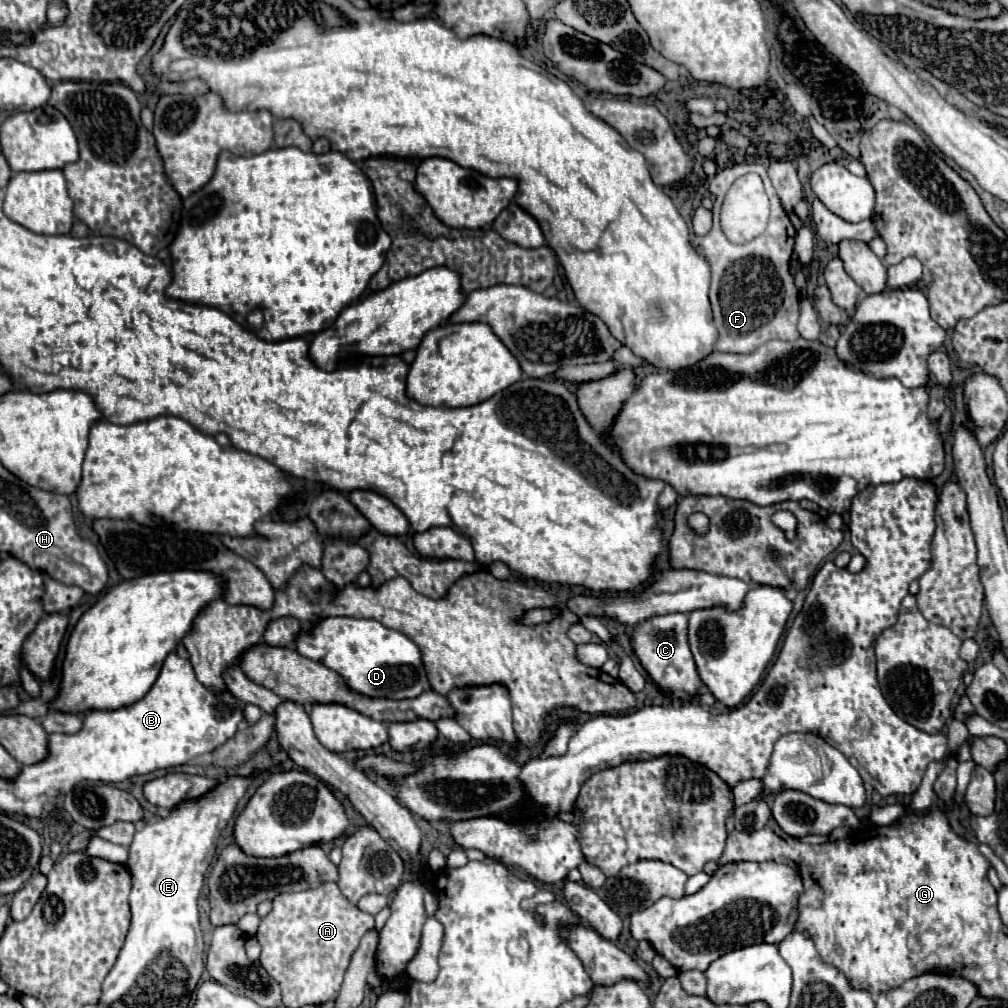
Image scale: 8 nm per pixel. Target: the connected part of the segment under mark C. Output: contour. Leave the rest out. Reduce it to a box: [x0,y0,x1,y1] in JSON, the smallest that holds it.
[631,613,703,701]

